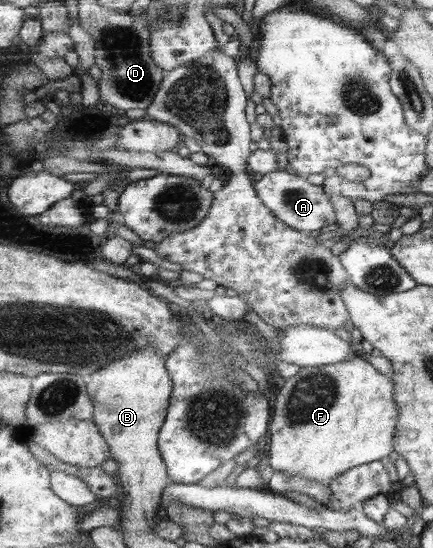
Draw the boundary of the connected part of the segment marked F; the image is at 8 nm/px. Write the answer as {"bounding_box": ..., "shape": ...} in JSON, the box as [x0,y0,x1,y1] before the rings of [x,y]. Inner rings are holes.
{"bounding_box":[266,354,400,485],"shape":[[[362,354],[334,365],[300,369],[296,375],[287,379],[275,397],[266,449],[270,455],[270,467],[275,472],[300,474],[330,485],[336,476],[352,468],[388,457],[395,449],[394,437],[400,417],[394,387],[395,379],[382,375]]]}

